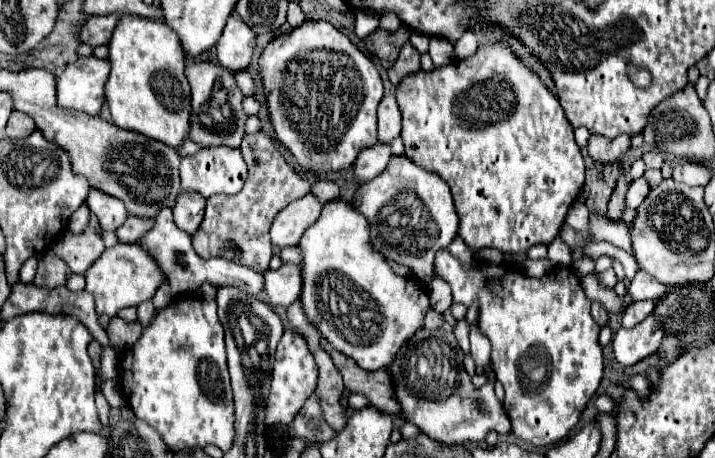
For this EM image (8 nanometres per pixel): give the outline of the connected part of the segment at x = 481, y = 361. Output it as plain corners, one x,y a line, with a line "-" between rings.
476,324
470,328
470,346
472,346
472,358
474,358
476,366
488,368
488,364
490,364
490,342
486,340
486,336
482,336
482,332
478,332

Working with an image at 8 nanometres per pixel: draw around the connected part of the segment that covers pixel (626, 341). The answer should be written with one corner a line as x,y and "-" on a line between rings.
650,314
644,322
634,326
632,330
620,328
612,340
614,356
622,366
632,366
646,356
654,354
662,342
664,332
660,330
660,324
654,320
654,314

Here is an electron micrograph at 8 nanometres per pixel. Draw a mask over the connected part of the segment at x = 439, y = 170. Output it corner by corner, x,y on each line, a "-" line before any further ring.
502,34
502,38
498,42
488,42
488,44
478,46
478,50
466,60
454,60
448,66
440,66
440,68
434,68
434,70
412,72
410,76
406,76
396,86
396,98
398,98
400,112
402,112
402,140
404,140
404,148
406,148
404,154
412,162
416,162
418,166
422,166
422,168
426,168
430,172
436,172
442,180
446,180
446,184
452,190
454,206
456,206
456,212
458,212
458,218
460,218
458,234
464,238
464,242
472,250
498,248
500,252
520,254
520,252
528,252
528,248
532,248
534,244
550,244
558,236
560,226
566,220
570,204
574,204
578,200
578,194
580,194
580,190
584,186
586,164
584,164
580,146
574,140
574,128
566,120
558,98
542,82
542,78
532,68
528,68
528,64
522,58
516,56
516,52
512,50
508,34

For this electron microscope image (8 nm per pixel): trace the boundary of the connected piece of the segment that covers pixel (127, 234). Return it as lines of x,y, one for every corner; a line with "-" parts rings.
128,216
126,222
116,230
118,242
120,244
134,244
134,242
138,242
138,236
142,236
142,232
146,232
146,224
150,224
150,220

